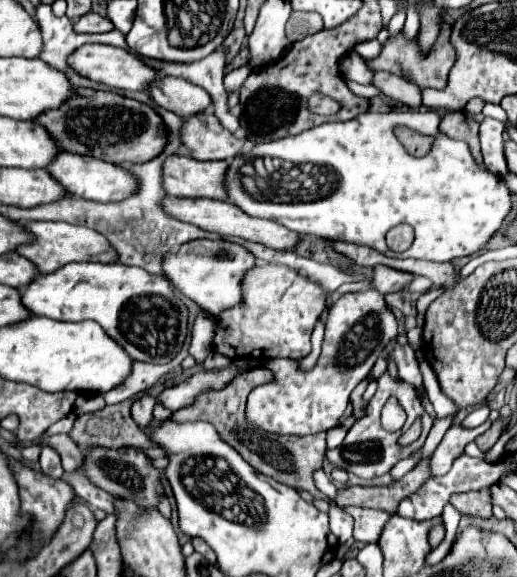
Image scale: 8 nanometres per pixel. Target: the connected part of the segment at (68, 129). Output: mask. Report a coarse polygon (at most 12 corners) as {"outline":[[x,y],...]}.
{"outline":[[80,88],[34,122],[66,152],[142,164],[164,152],[162,118]]}

